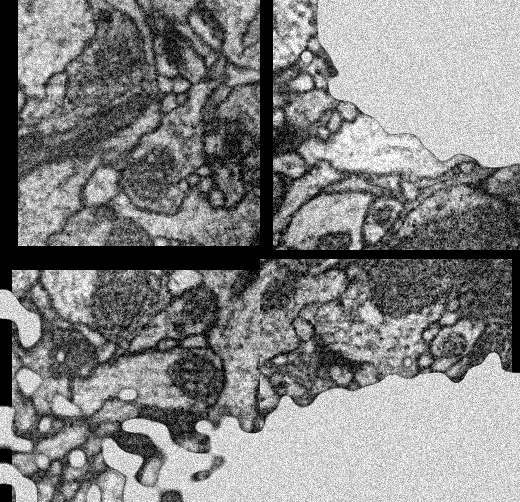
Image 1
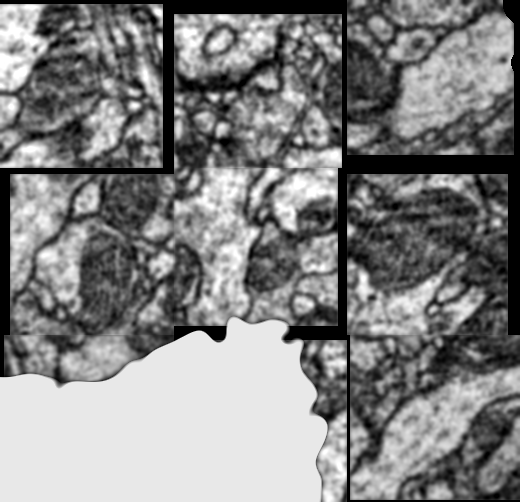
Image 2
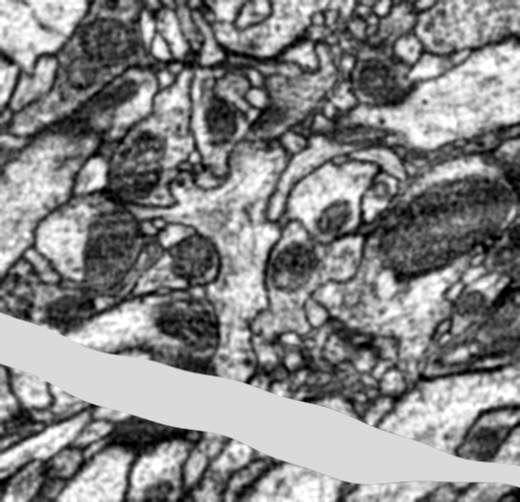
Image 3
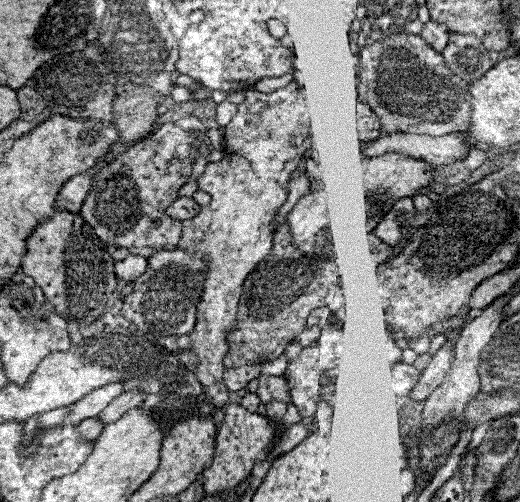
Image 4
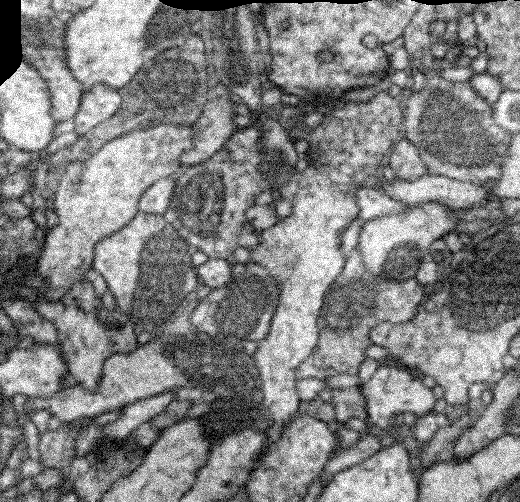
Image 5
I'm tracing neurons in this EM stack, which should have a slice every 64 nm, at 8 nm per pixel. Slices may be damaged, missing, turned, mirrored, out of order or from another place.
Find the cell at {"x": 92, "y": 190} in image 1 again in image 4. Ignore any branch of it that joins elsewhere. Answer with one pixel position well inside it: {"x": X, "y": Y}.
{"x": 72, "y": 197}

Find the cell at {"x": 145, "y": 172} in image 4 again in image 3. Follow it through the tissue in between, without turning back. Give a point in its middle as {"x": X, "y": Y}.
{"x": 145, "y": 164}

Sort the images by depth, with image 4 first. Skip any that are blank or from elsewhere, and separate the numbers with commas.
4, 5, 2, 3, 1

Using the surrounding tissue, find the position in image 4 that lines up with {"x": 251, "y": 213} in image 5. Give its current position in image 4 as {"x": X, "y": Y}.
{"x": 166, "y": 207}

